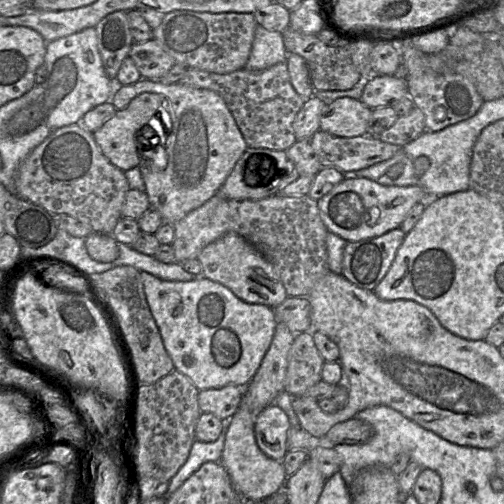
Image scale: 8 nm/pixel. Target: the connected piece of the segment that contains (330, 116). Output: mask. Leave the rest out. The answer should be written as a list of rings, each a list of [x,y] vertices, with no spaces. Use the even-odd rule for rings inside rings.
[[[342,97],[326,104],[320,118],[320,130],[339,137],[357,137],[368,133],[372,109],[361,100]]]

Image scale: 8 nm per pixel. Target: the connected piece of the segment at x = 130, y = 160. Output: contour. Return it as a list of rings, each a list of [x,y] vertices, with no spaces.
[[[142,93],[136,96],[125,109],[117,110],[104,124],[97,129],[93,135],[94,140],[101,149],[104,156],[117,168],[123,172],[140,164],[140,147],[138,137],[145,131],[145,126],[149,126],[153,121],[159,120],[164,114],[165,108],[162,106],[165,98],[156,93]]]

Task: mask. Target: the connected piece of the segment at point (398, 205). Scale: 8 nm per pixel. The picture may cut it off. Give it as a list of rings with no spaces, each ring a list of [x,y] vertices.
[[[368,178],[344,179],[329,193],[317,201],[320,217],[329,232],[345,239],[348,243],[379,237],[390,230],[401,226],[411,209],[418,203],[424,202],[427,194],[417,185],[383,186]]]

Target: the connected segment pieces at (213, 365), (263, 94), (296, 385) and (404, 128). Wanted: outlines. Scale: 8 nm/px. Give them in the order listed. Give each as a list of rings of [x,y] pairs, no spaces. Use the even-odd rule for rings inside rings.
[[[144,271],[140,275],[147,303],[175,369],[187,376],[198,390],[227,385],[246,387],[272,342],[277,324],[273,308],[244,302],[226,286],[204,276],[191,281],[166,281]]]
[[[286,61],[261,71],[242,68],[227,74],[188,69],[177,83],[218,93],[233,115],[248,148],[286,151],[300,176],[315,176],[321,170],[310,140],[297,140],[294,134],[293,122],[305,101],[291,83]]]
[[[312,331],[295,334],[288,355],[285,391],[292,396],[302,396],[321,381],[321,370],[325,360],[320,355]]]
[[[414,106],[409,114],[398,117],[396,122],[381,133],[378,138],[385,143],[404,146],[425,131],[425,115]]]

